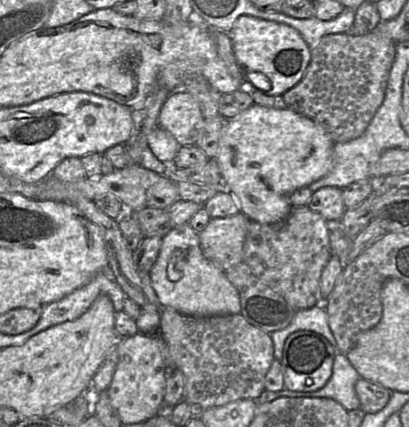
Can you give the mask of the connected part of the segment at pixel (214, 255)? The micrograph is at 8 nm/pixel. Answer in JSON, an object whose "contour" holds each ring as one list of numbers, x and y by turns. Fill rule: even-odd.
{"contour":[[243,213,211,218,199,233,204,256,224,272,243,261,243,249,250,220]]}

